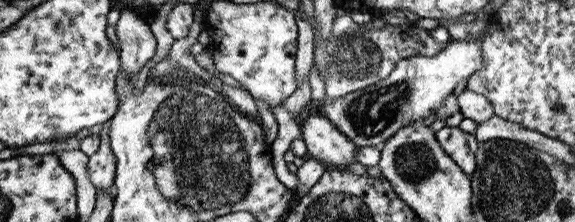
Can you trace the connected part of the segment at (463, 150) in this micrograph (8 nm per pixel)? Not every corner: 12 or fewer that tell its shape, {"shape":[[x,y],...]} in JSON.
{"shape":[[444,126],[439,142],[467,175],[476,170],[480,142],[474,134]]}

